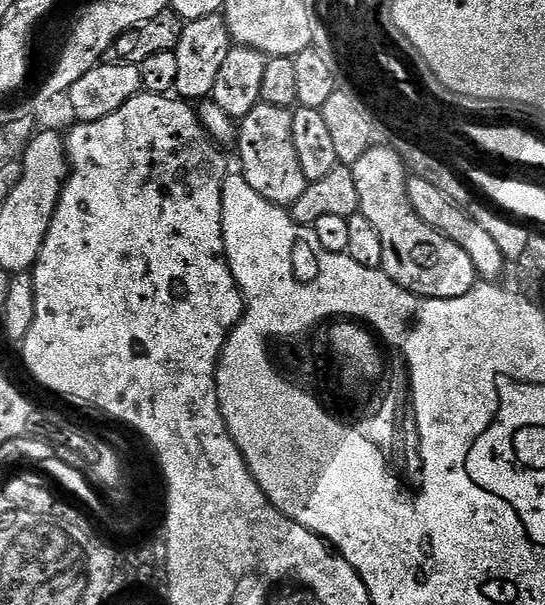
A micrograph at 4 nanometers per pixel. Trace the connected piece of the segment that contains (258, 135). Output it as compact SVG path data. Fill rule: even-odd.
M258 104L237 124L239 140L239 164L241 174L261 198L277 206L290 209L301 194L305 194L308 182L297 159L297 146L293 142L293 111L281 106Z

